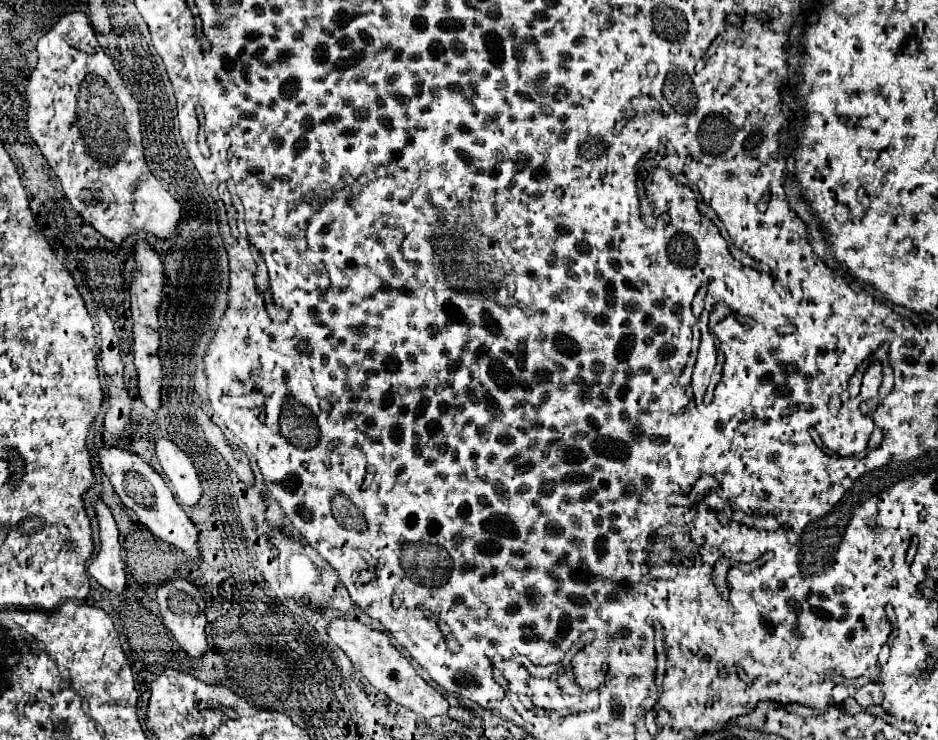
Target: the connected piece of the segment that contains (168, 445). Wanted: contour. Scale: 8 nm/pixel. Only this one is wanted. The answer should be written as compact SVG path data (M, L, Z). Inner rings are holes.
M161 438L155 444L155 452L177 498L187 506L197 504L197 500L201 498L201 482L197 478L195 466L183 454L183 450L175 446L171 440Z

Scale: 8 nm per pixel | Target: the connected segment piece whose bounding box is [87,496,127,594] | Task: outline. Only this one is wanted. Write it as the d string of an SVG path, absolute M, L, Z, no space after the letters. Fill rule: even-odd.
M97 496L93 500L93 510L99 522L99 550L93 554L87 570L91 578L95 578L101 586L111 590L113 594L121 594L127 586L125 566L121 562L121 546L119 546L119 530L103 500Z

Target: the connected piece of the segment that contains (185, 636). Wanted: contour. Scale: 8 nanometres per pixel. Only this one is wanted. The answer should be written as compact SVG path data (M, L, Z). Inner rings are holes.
M183 578L165 582L157 590L157 604L159 604L159 610L161 610L165 626L175 636L179 646L189 656L201 656L207 650L207 640L205 640L205 624L207 624L207 620L205 620L205 614L203 614L205 600L203 600L203 596L193 596L193 584L183 580Z

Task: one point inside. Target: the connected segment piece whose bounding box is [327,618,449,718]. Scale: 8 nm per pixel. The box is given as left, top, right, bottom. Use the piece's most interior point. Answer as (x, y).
(373, 656)

